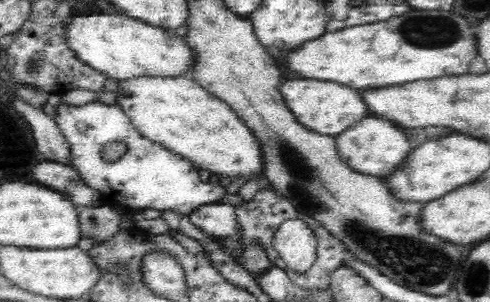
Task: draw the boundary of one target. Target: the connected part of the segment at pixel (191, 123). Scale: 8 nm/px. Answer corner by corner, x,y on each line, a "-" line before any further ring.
148,73
126,77
119,81
114,100
146,139
166,146
202,169
209,169
213,176
227,181
261,170
260,152
248,128
228,105
188,75
166,77

